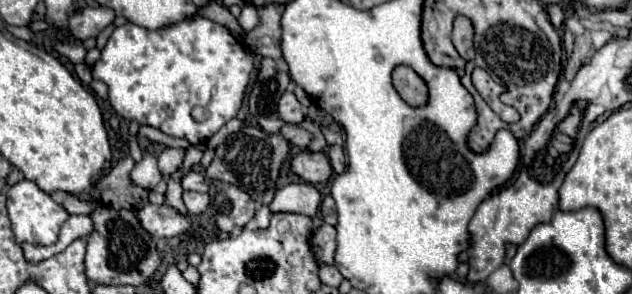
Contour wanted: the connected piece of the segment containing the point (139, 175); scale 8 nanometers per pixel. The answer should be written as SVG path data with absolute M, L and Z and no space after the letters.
M144 152L142 160L136 162L134 168L132 168L132 172L130 172L130 182L134 186L146 188L146 190L154 190L160 180L162 180L162 176L158 172L158 160L156 160L156 156Z

